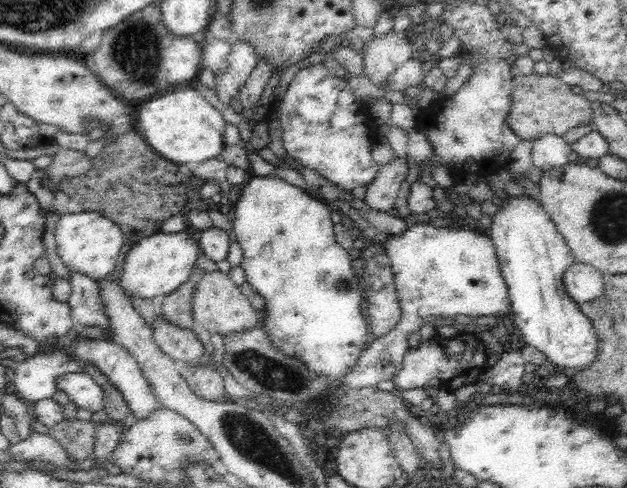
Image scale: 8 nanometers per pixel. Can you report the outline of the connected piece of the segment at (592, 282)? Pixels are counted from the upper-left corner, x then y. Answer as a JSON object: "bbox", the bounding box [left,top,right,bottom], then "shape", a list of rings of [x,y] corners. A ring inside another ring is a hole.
{"bbox":[563,264,604,304],"shape":[[[588,264],[569,265],[563,273],[563,284],[568,297],[578,304],[585,304],[600,297],[604,289],[602,272]]]}

